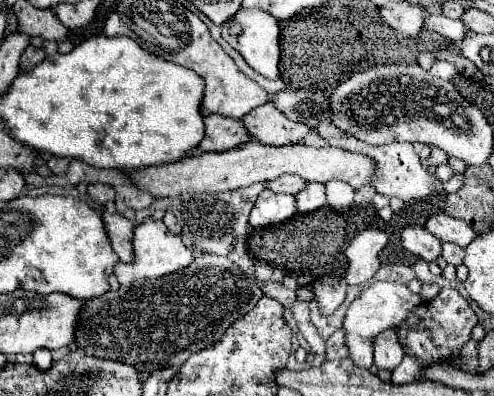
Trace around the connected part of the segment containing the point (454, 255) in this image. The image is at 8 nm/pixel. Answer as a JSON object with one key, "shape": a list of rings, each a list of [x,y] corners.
{"shape":[[[443,243],[443,251],[441,251],[441,255],[445,257],[445,261],[449,263],[449,265],[461,265],[463,263],[463,259],[465,259],[465,249],[463,247],[459,247],[459,245],[451,245],[451,243]]]}

